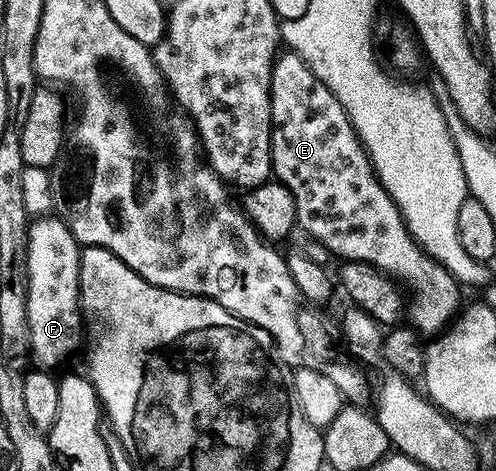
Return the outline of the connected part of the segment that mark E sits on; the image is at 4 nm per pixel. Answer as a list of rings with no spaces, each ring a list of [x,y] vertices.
[[[291,49],[285,52],[285,55],[284,52],[277,54],[272,64],[272,174],[283,187],[290,189],[294,197],[299,230],[307,238],[320,242],[329,256],[337,255],[337,260],[353,259],[359,263],[369,263],[385,275],[402,281],[403,286],[410,292],[406,303],[407,322],[421,336],[439,336],[457,318],[461,310],[461,284],[457,283],[454,276],[439,261],[416,243],[400,207],[380,184],[368,150],[364,148],[350,117],[342,109],[342,101],[338,101],[338,97],[334,97],[334,93],[326,89],[326,85],[322,85],[322,81],[304,64],[300,55]]]

